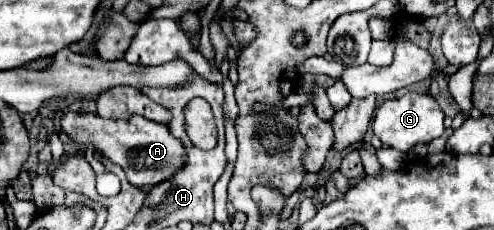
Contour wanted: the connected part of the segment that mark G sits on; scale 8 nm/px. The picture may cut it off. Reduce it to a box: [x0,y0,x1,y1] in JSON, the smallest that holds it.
[372,92,444,152]

